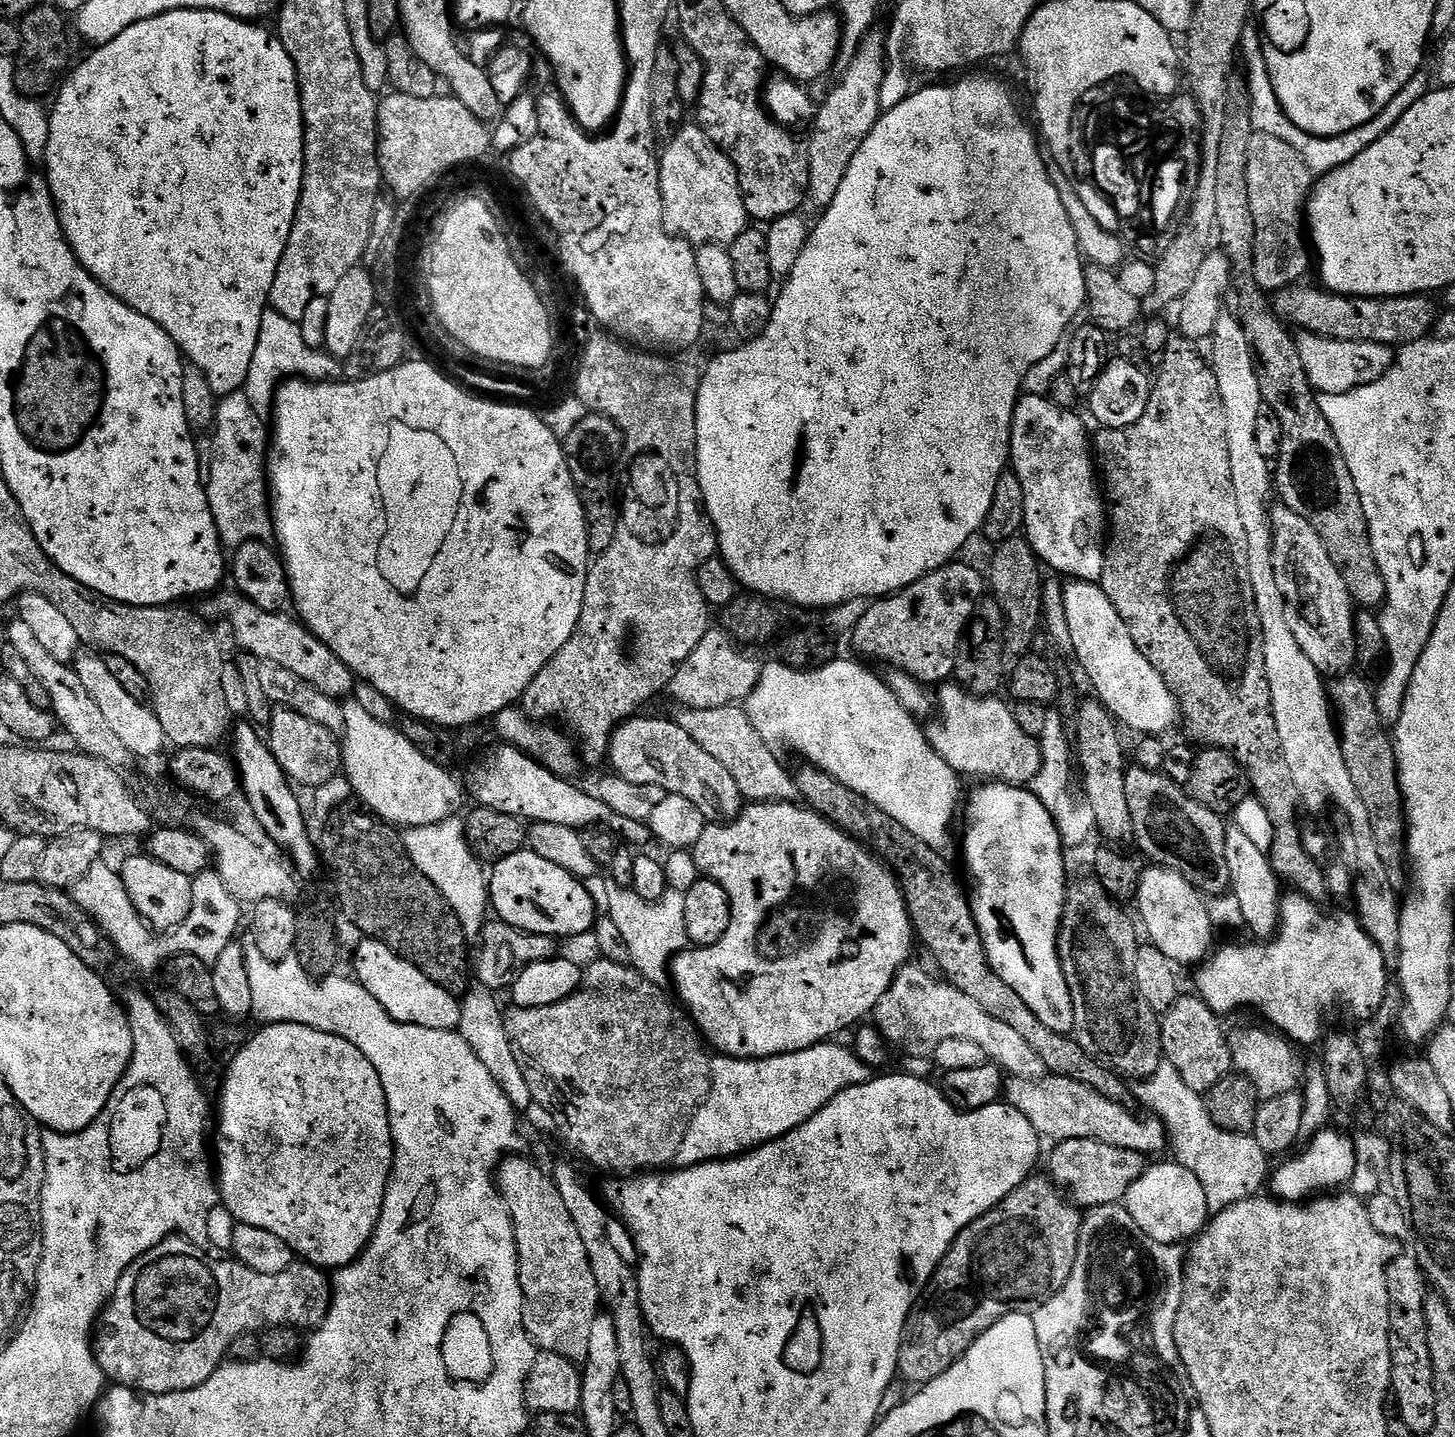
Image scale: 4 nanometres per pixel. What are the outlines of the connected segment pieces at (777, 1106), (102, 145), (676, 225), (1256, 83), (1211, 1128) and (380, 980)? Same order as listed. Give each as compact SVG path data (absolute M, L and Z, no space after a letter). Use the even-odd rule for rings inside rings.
M840 1042L815 1044L806 1050L781 1056L767 1056L761 1060L735 1060L733 1056L717 1055L712 1060L712 1085L708 1097L688 1123L682 1146L678 1146L675 1167L693 1168L695 1164L702 1164L705 1160L727 1160L751 1152L752 1149L768 1144L805 1124L842 1090L873 1079L873 1069L862 1063L851 1047L843 1048L836 1043Z
M179 8L178 10L163 12L154 18L146 18L142 22L130 26L122 34L118 34L118 38L114 38L109 44L99 45L93 51L96 53L89 60L82 61L76 69L73 67L67 73L66 79L59 85L58 91L55 93L55 96L57 95L56 105L53 108L51 106L50 111L47 113L49 140L42 161L43 167L48 167L48 172L46 171L46 183L49 191L52 192L52 202L56 208L56 217L60 220L60 228L64 232L64 237L68 239L68 245L71 246L72 252L77 260L80 261L80 265L83 266L85 273L97 280L106 291L112 292L117 296L123 304L130 306L134 310L138 310L138 314L142 314L154 321L158 326L162 326L162 330L166 330L166 334L176 343L181 353L187 359L188 356L192 359L192 362L190 362L191 367L205 376L212 393L220 398L229 396L232 392L241 391L246 382L247 371L250 370L251 358L254 356L255 343L258 340L260 320L266 311L268 295L276 277L276 267L286 250L286 242L288 241L289 232L294 222L296 206L300 201L300 186L304 177L304 115L300 106L300 87L296 82L296 71L294 70L293 63L289 60L289 55L281 47L277 37L269 29L268 33L266 29L259 28L258 25L259 23L238 20L233 16L222 14L221 12L211 12L210 10L202 10L201 8L198 10Z
M695 122L685 123L683 126L675 129L676 137L669 142L668 145L663 145L662 151L659 153L658 159L660 162L660 193L662 194L662 206L664 207L664 228L671 234L671 236L678 236L682 240L687 240L689 244L693 246L699 246L702 244L731 244L734 238L738 238L738 234L742 234L744 229L749 227L750 217L748 211L744 208L744 203L740 197L740 187L736 181L736 168L729 160L725 152L720 151L719 148L712 145L708 140L708 135L705 134L700 125Z
M1252 30L1245 31L1242 37L1242 56L1243 52L1244 64L1248 67L1246 103L1253 132L1270 134L1270 138L1278 138L1279 141L1286 142L1286 146L1290 146L1291 149L1298 152L1302 162L1306 162L1306 166L1316 178L1333 172L1335 168L1346 166L1346 162L1358 158L1358 154L1362 154L1362 150L1366 150L1366 146L1378 142L1378 138L1382 138L1384 132L1393 128L1398 122L1398 118L1402 118L1402 114L1406 114L1406 110L1410 110L1410 106L1414 106L1414 102L1419 100L1422 95L1421 89L1416 89L1415 83L1407 84L1405 88L1398 90L1398 94L1394 94L1394 98L1390 98L1390 102L1386 102L1386 106L1382 106L1382 110L1378 114L1374 114L1374 118L1370 118L1370 122L1366 122L1354 130L1346 130L1346 134L1338 134L1337 136L1306 134L1301 128L1294 126L1294 122L1290 122L1290 118L1286 118L1279 102L1276 101L1274 88L1266 70L1266 60L1261 41L1258 39L1257 33L1255 36Z
M1161 1063L1155 1074L1137 1083L1134 1096L1148 1107L1145 1109L1149 1113L1159 1116L1169 1133L1174 1134L1175 1143L1177 1140L1180 1144L1188 1144L1186 1164L1202 1182L1208 1195L1209 1209L1229 1208L1231 1204L1257 1195L1263 1189L1260 1188L1263 1184L1265 1187L1270 1172L1268 1153L1262 1150L1262 1146L1258 1146L1252 1135L1219 1128L1214 1118L1210 1118L1205 1097L1190 1090L1190 1086L1182 1082L1182 1074L1178 1074L1172 1064Z
M367 938L359 941L356 948L355 979L386 1010L391 1020L399 1024L413 1024L430 1030L446 1030L447 1032L460 1027L461 1001L438 982L426 978L418 966L406 962L394 950L390 950L382 942Z

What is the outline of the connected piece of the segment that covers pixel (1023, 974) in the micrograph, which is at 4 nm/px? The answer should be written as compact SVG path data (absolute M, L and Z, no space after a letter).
M984 782L981 785L969 796L967 793L962 820L964 816L964 860L976 883L972 896L970 894L970 905L984 943L984 953L998 978L1002 978L1002 982L1006 982L1006 986L1022 998L1042 1026L1050 1026L1052 1032L1071 1033L1074 1006L1062 974L1060 956L1056 953L1056 938L1060 935L1066 895L1060 832L1046 806L1027 787L999 782Z

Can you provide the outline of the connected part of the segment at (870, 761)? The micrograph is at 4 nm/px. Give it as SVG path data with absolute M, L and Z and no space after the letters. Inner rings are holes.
M833 658L820 668L811 670L801 670L799 668L787 668L786 665L773 662L773 664L765 663L760 669L760 677L754 686L754 690L748 695L748 699L743 701L742 710L747 714L748 721L761 739L768 744L773 750L779 748L793 748L807 763L812 764L816 768L821 768L826 774L834 777L842 786L846 786L863 798L873 804L882 814L886 814L894 822L898 822L900 828L904 828L910 834L914 834L914 838L918 838L918 842L926 842L926 846L930 846L935 852L943 853L944 848L948 848L952 844L952 819L957 819L958 809L962 804L962 792L960 796L960 780L961 777L953 771L952 767L947 764L944 759L931 745L928 743L925 733L916 726L912 720L913 717L903 708L896 700L896 695L888 688L887 683L883 679L879 680L872 672L867 672L860 664L855 664L852 660L840 660L841 658Z

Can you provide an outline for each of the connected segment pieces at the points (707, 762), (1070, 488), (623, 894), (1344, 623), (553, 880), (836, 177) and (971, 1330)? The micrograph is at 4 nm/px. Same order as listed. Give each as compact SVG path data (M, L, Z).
M644 714L629 718L619 725L612 733L612 739L608 746L607 763L612 763L611 771L617 776L626 778L626 782L638 782L639 784L653 784L662 786L669 796L681 796L686 802L694 802L698 810L708 822L727 822L736 819L742 807L742 797L738 786L734 786L734 778L730 778L730 772L722 762L710 758L682 726L678 726L675 719L647 720Z
M1021 395L1012 415L1010 439L1010 471L1024 495L1023 535L1036 554L1037 561L1049 564L1056 572L1068 576L1069 581L1081 580L1099 584L1104 573L1104 546L1106 543L1106 504L1098 487L1098 472L1090 451L1090 432L1075 416L1076 412L1060 408L1047 395Z
M614 883L608 887L608 908L606 914L618 925L622 933L622 939L626 941L626 950L631 967L641 972L650 982L664 986L670 980L670 965L675 956L689 947L688 935L686 934L686 898L682 892L667 890L656 901L647 901L639 897L632 888L620 888Z
M1276 506L1270 512L1272 525L1272 570L1276 594L1284 602L1284 618L1290 634L1294 634L1302 654L1314 662L1320 673L1335 678L1356 664L1354 642L1354 601L1346 590L1346 582L1338 574L1334 562L1322 546L1322 538L1298 514Z
M521 850L510 854L505 860L496 861L490 872L488 880L488 895L490 897L490 908L493 913L511 928L519 932L529 932L539 936L580 936L583 932L591 933L598 919L596 904L588 893L587 883L581 882L572 876L562 866L554 866L554 862L546 862L546 858L538 858L530 850Z
M869 31L860 41L840 84L834 85L824 105L821 103L817 107L810 124L812 137L806 140L806 159L810 170L807 199L811 203L813 200L820 210L828 208L834 200L854 154L882 115L880 87L884 84L886 71L886 36L883 31L876 31Z
M1033 1174L1025 1180L1022 1186L1018 1186L1008 1197L998 1206L994 1206L985 1216L980 1216L970 1226L966 1226L954 1238L954 1242L949 1246L948 1252L940 1260L940 1265L936 1267L936 1272L930 1281L930 1287L919 1293L916 1304L912 1308L912 1313L908 1316L908 1325L904 1328L904 1337L900 1343L900 1357L898 1358L898 1372L901 1377L905 1376L910 1383L915 1386L923 1386L934 1378L938 1378L949 1368L951 1364L956 1363L969 1346L980 1337L990 1326L994 1326L1003 1316L1008 1316L1012 1312L1031 1313L1040 1307L1054 1295L1059 1288L1068 1280L1072 1272L1072 1261L1076 1255L1076 1243L1080 1237L1080 1221L1082 1212L1077 1205L1069 1202L1062 1195L1059 1188L1052 1183L1051 1179L1042 1177L1039 1174Z

